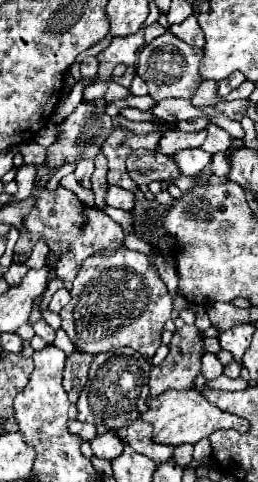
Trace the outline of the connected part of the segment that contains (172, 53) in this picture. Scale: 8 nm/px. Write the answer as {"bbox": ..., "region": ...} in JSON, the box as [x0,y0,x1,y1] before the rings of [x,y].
{"bbox":[137,32,203,102],"region":[[[165,32],[163,36],[155,38],[151,44],[147,44],[139,52],[139,62],[137,62],[137,74],[147,82],[149,86],[149,96],[157,102],[167,100],[167,98],[191,98],[195,90],[199,88],[199,60],[203,58],[201,48],[193,48],[171,32]]]}

